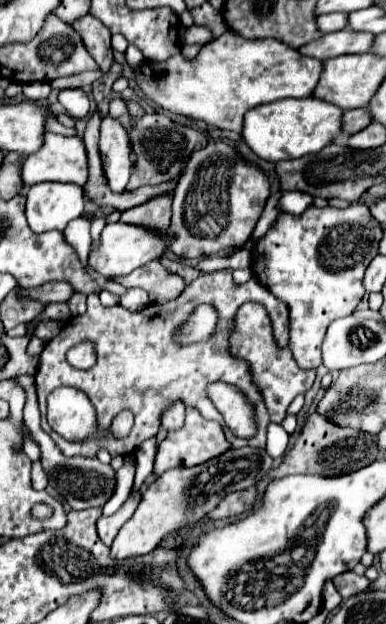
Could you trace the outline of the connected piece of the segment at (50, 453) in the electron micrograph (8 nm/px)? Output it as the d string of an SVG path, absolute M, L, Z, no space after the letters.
M20 376L16 378L24 390L26 390L26 406L24 406L24 422L30 428L32 436L36 438L40 450L42 450L42 468L48 474L50 486L70 504L72 510L86 510L92 506L104 506L104 502L112 496L114 490L114 470L110 464L102 464L98 458L84 458L84 456L74 456L74 458L64 458L52 438L42 432L40 428L40 412L38 412L38 400L36 400L36 390L34 390L34 378L32 376Z

